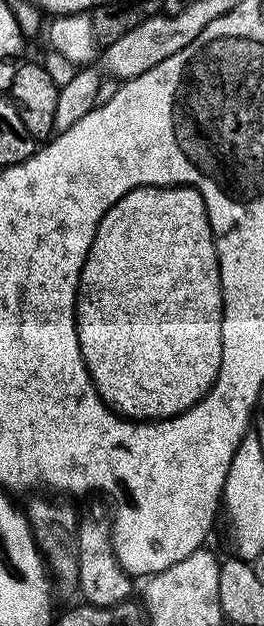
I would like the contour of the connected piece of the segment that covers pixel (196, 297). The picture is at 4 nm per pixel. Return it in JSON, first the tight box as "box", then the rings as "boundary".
{"box":[76,185,224,423],"boundary":[[[144,185],[140,189],[132,189],[126,195],[122,195],[122,199],[118,199],[118,203],[114,203],[114,207],[110,207],[110,211],[106,211],[106,215],[102,215],[102,219],[98,223],[98,231],[94,235],[94,243],[90,247],[90,251],[86,255],[86,263],[80,272],[80,285],[76,289],[76,334],[78,335],[78,343],[82,351],[82,359],[88,368],[90,379],[94,383],[96,393],[104,400],[104,404],[112,410],[113,413],[119,413],[121,417],[129,418],[137,423],[151,423],[154,421],[168,421],[171,417],[177,417],[196,406],[204,396],[211,391],[212,384],[216,381],[216,376],[220,370],[222,363],[222,323],[224,322],[224,292],[220,290],[220,271],[216,264],[216,241],[212,238],[212,228],[210,227],[210,219],[206,211],[206,203],[202,199],[202,195],[196,189],[187,187],[165,187],[163,185]]]}

